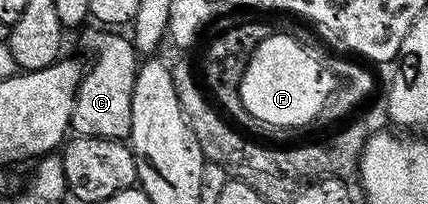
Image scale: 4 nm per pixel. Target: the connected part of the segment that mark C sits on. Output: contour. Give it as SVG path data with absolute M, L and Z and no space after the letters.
M104 32L108 34L88 34L84 42L90 49L96 50L96 59L85 69L76 93L76 103L72 113L71 129L81 138L119 138L127 139L132 121L130 120L130 104L134 92L134 80L138 69L138 51L132 45L131 37L120 35L120 32Z

